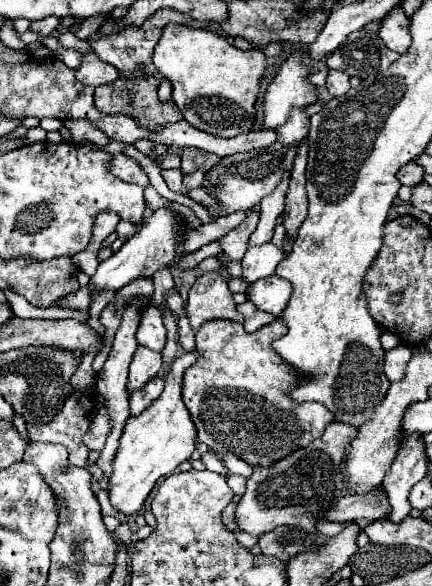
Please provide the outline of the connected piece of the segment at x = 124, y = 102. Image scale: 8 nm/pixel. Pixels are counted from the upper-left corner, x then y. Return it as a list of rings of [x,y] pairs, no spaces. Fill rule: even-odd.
[[[120,78],[112,84],[104,84],[98,86],[94,92],[94,104],[100,112],[104,114],[128,114],[134,116],[136,120],[142,120],[142,124],[146,124],[146,128],[156,128],[158,124],[168,124],[168,122],[178,122],[182,120],[182,114],[178,112],[178,108],[174,104],[160,104],[158,96],[158,80],[136,80],[136,92],[134,92],[134,84],[130,78]]]

